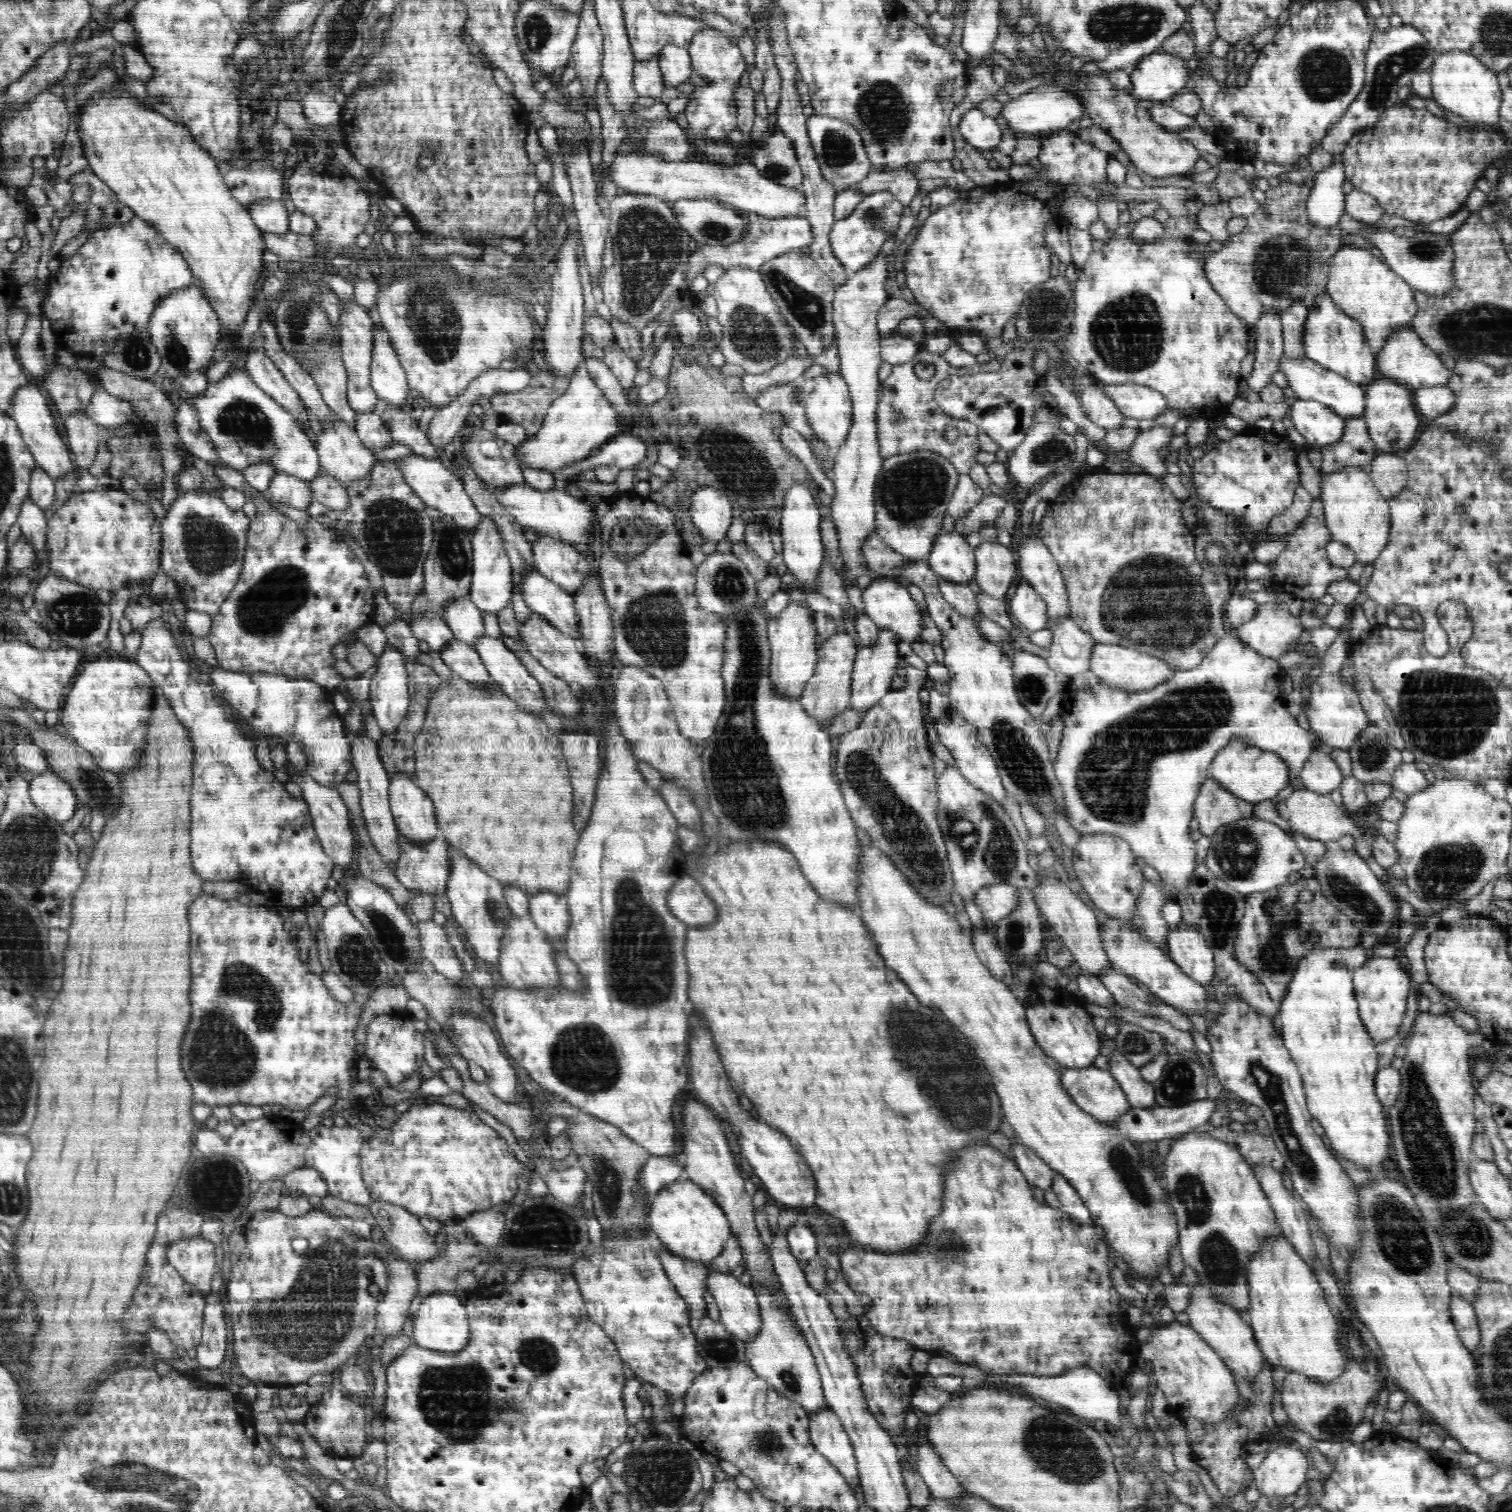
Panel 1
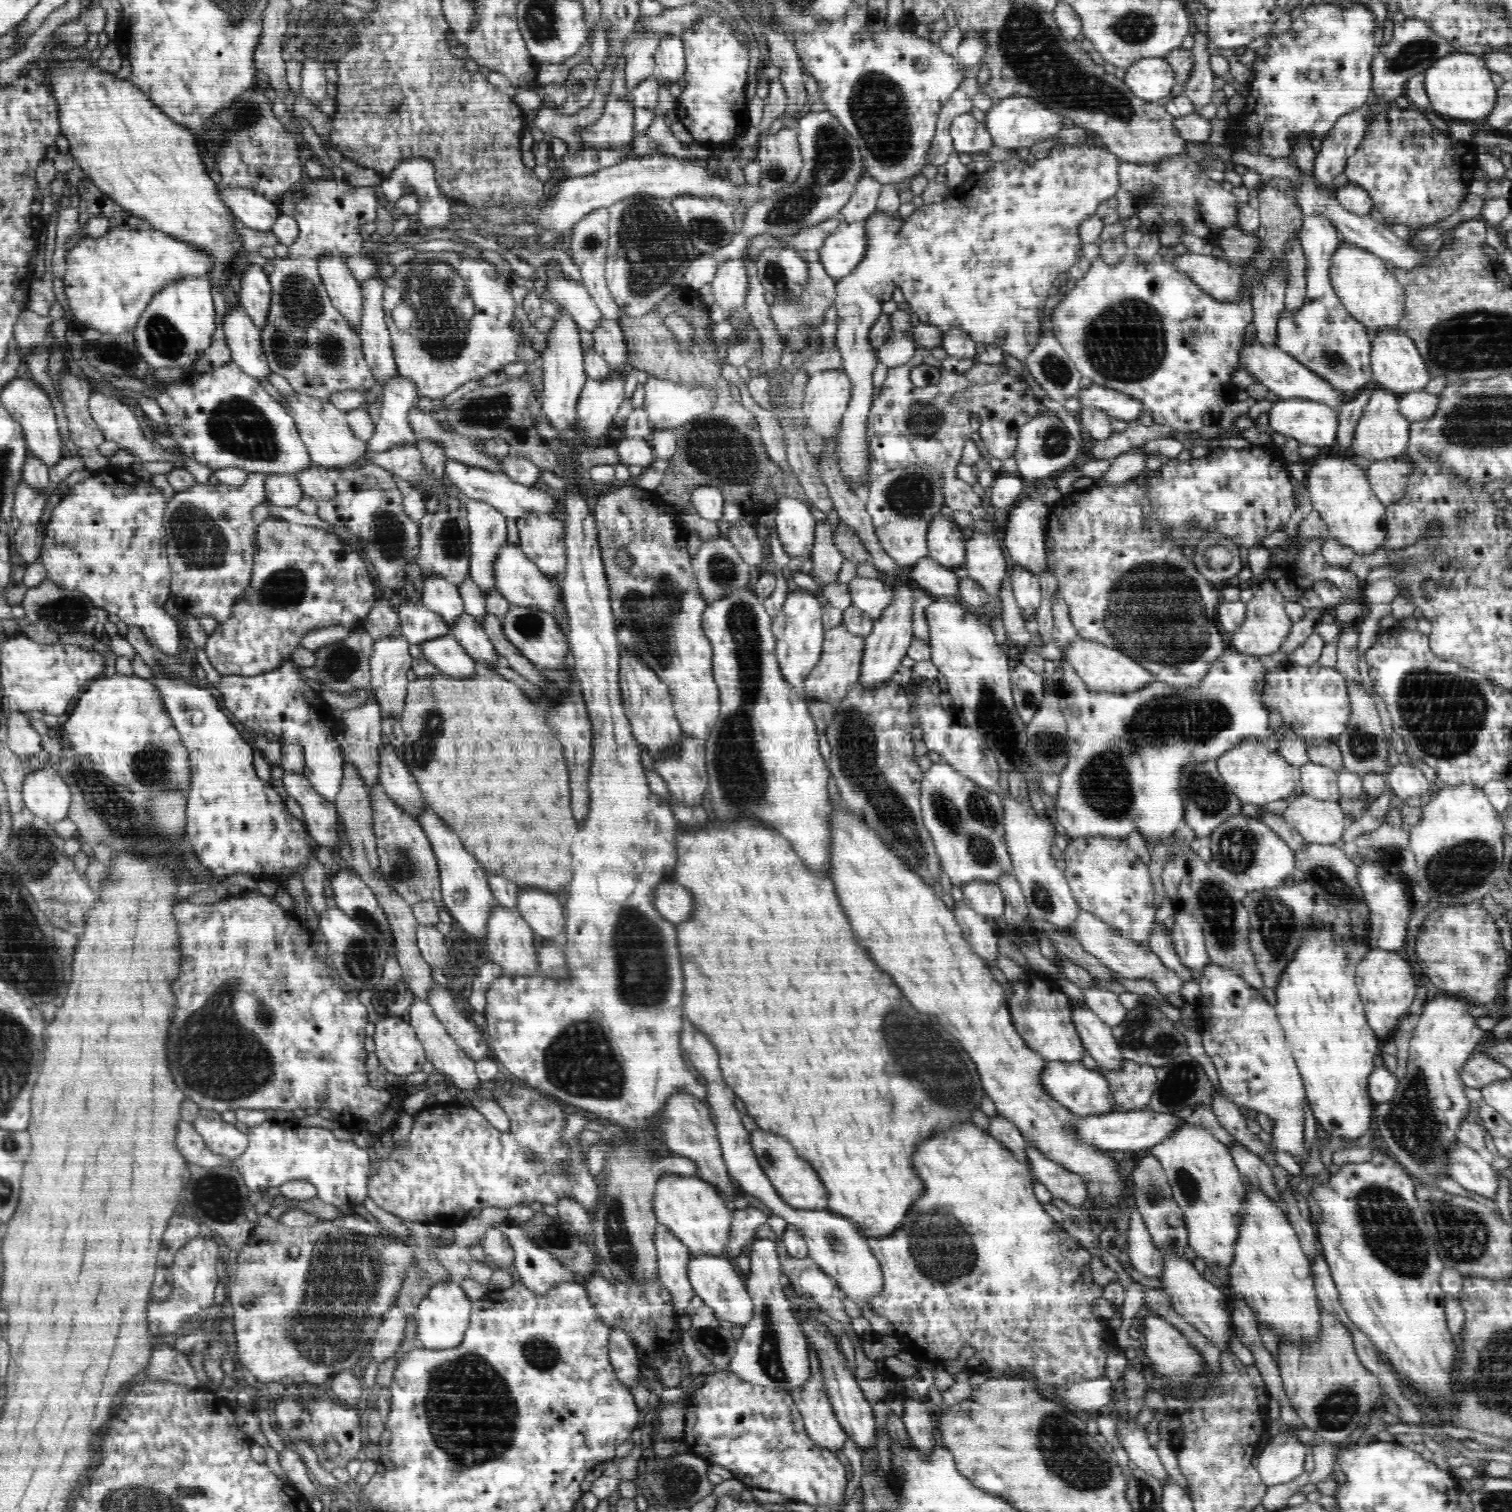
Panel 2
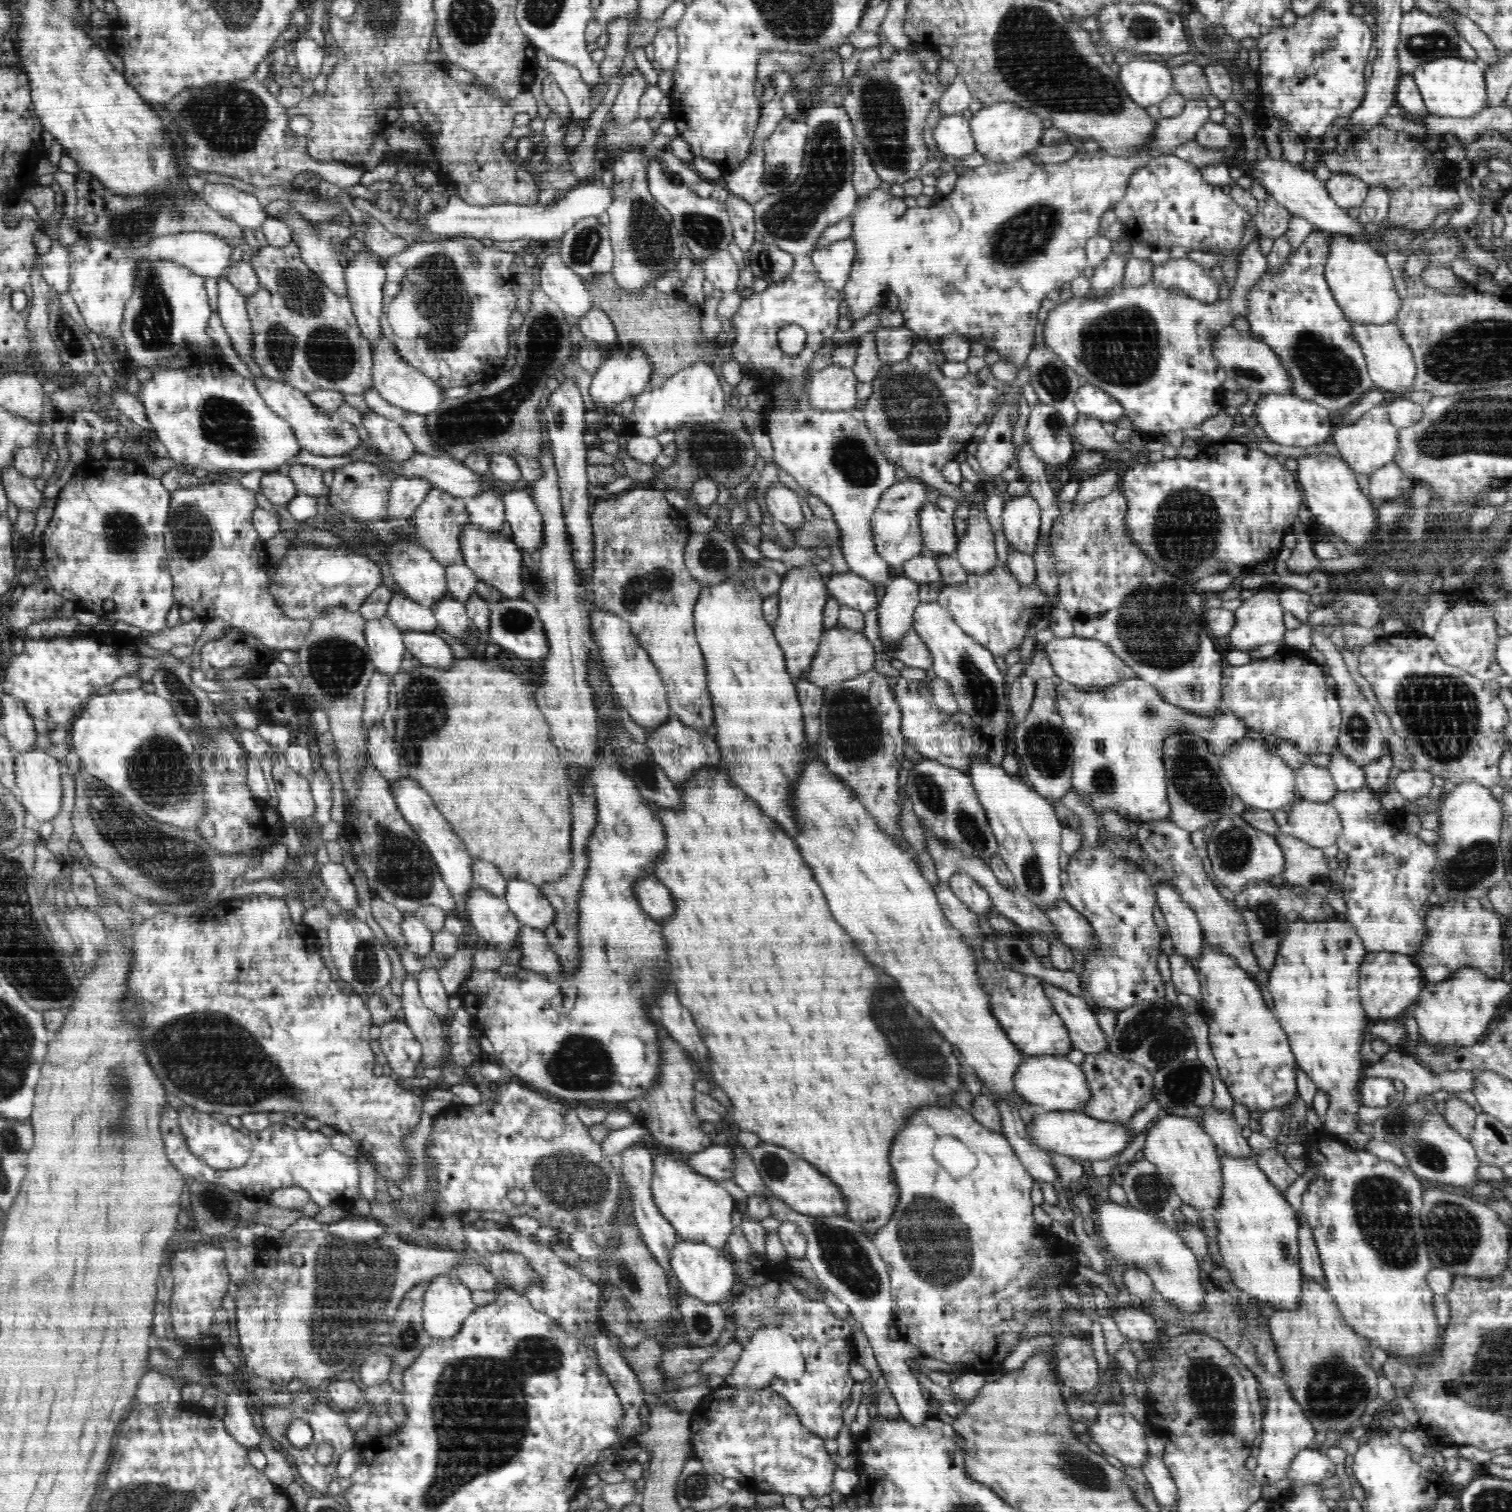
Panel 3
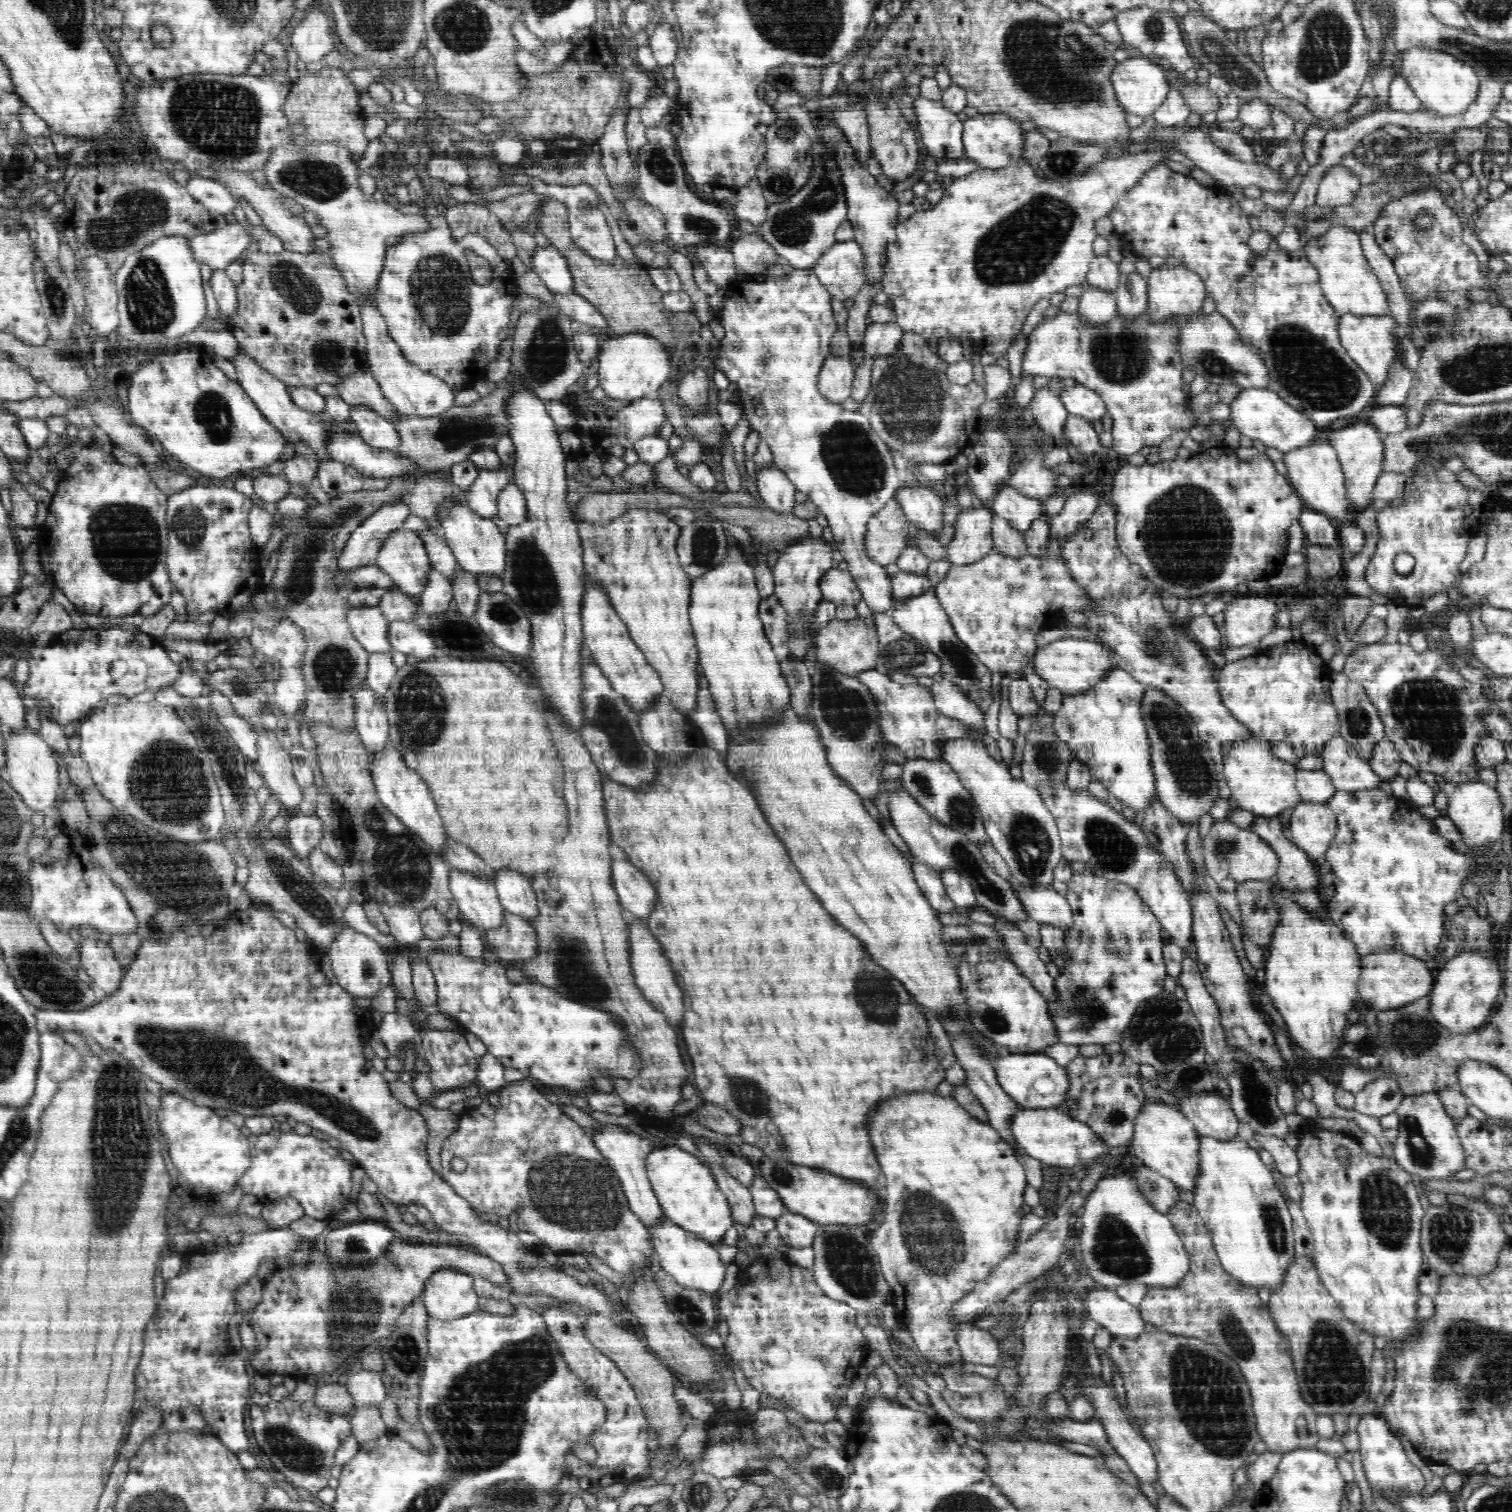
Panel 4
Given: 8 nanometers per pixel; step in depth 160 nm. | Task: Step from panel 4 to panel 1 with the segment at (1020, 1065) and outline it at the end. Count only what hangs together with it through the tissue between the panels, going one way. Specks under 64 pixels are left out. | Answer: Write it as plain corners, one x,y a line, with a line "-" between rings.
1095,1066
1064,1068
1062,1085
1078,1107
1105,1124
1114,1123
1132,1108
1126,1094
1108,1070

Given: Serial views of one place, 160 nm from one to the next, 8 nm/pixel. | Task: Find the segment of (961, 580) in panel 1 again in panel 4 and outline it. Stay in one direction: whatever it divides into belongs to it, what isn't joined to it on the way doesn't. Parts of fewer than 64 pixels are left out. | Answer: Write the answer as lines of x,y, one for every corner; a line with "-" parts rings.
902,483
894,497
900,510
916,527
932,533
933,536
936,536
935,532
943,527
944,503
934,489
923,486
921,483
916,487

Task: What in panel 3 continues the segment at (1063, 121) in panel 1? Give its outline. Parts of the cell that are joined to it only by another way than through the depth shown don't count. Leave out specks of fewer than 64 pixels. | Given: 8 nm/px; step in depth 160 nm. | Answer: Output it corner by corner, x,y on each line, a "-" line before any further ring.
1010,102
985,106
972,115
969,122
976,152
980,152
987,162
1008,162
1022,158
1042,144
1045,130
1038,115

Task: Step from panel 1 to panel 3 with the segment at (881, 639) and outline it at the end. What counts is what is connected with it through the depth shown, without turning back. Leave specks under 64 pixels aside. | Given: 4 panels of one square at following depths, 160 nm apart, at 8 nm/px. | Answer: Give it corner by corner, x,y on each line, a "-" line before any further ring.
905,575
892,578
886,586
882,601
877,608
879,632
883,642
884,653
891,658
891,648
907,630
912,630
914,612
921,605
920,584

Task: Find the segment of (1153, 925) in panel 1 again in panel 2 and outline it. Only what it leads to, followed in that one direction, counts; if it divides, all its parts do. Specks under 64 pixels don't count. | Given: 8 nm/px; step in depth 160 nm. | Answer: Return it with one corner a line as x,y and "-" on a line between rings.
1154,922
1154,928
1150,932
1148,945
1151,951
1155,952
1168,968
1171,968
1174,972
1178,972
1186,981
1191,979
1190,970
1180,961
1180,957
1173,945
1170,930
1164,926
1164,923
1163,925
1158,925
1158,923

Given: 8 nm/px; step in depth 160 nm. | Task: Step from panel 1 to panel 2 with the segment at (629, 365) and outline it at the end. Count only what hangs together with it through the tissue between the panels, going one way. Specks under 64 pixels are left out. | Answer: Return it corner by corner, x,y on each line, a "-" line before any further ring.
602,317
600,324
593,330
593,349
604,356
614,372
629,369
628,347
621,326

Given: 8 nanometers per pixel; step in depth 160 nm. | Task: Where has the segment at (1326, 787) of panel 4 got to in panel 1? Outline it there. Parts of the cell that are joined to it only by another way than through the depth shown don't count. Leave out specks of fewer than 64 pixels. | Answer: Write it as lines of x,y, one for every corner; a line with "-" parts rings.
1312,750
1301,770
1304,788
1320,794
1330,794
1341,785
1343,778
1338,765
1326,752

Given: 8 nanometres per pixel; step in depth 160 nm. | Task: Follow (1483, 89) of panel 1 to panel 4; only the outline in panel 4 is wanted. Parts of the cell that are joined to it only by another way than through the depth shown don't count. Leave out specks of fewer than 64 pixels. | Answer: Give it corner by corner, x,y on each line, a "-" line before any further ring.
1420,45
1408,47
1400,54
1399,74
1407,80
1408,85
1421,101
1421,107
1428,112
1432,111
1444,116
1462,114
1476,100
1481,79
1468,64
1464,64
1450,54

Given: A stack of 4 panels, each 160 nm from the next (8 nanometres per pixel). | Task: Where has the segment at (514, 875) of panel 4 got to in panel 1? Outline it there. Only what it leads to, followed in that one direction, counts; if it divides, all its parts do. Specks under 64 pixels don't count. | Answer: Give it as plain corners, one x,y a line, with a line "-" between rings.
552,891
530,896
529,917
545,932
549,941
563,939
571,921
565,895

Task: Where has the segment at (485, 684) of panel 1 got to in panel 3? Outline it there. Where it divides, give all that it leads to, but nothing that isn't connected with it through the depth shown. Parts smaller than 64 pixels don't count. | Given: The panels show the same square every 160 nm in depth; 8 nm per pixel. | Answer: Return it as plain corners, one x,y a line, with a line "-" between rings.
404,631
403,641
406,650
424,666
452,668
456,660
452,657
450,645
434,632

